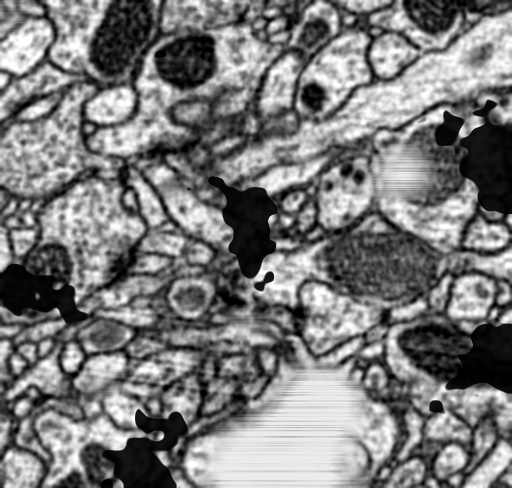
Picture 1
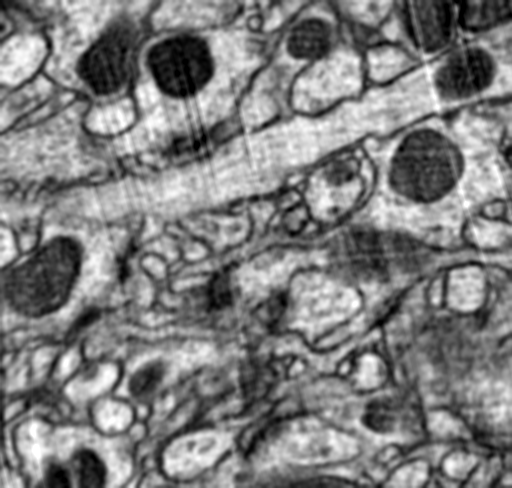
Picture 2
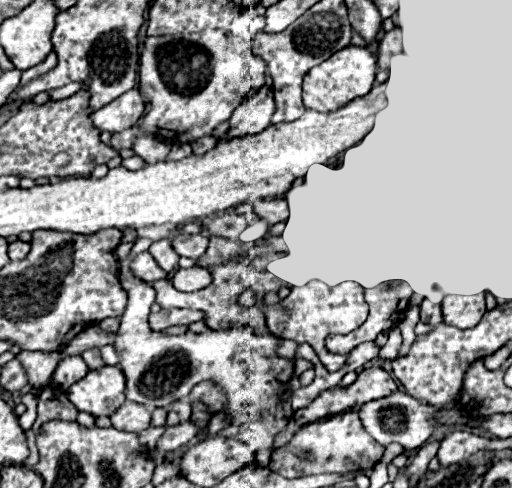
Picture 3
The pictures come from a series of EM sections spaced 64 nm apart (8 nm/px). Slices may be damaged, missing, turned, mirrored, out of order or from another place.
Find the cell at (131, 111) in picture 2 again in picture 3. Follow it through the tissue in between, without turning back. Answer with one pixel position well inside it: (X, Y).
(116, 117)

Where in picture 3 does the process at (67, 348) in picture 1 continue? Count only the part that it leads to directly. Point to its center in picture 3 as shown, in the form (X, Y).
(69, 372)

